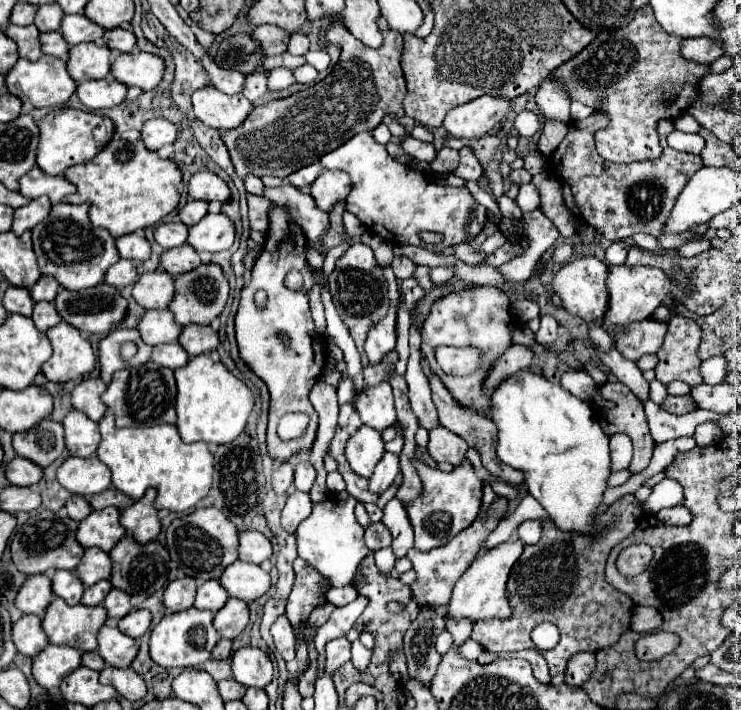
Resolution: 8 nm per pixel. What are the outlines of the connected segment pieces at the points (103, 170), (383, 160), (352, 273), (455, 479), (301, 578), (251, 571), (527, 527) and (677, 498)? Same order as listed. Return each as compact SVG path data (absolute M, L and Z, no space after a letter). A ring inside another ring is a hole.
M114 137L96 159L70 167L64 177L78 189L66 197L66 202L79 205L88 201L92 225L108 229L114 239L160 223L180 203L180 167L172 159L160 159L156 151L150 151L142 143L142 139L124 141Z
M372 133L354 135L354 139L324 155L320 163L326 169L342 169L350 175L352 191L346 197L346 209L354 213L366 229L392 245L407 243L420 246L420 231L444 233L444 241L466 237L464 223L470 217L470 211L474 211L474 217L468 233L480 233L486 225L486 207L480 205L466 187L440 185L434 175L398 163L388 155L384 145L376 143Z
M356 241L336 261L336 269L330 275L328 283L330 283L330 293L332 293L336 311L340 313L342 321L350 329L350 335L354 337L358 353L362 357L362 365L366 367L368 365L366 351L364 351L366 331L370 331L370 327L374 327L374 323L378 323L378 319L386 317L386 311L390 307L390 297L386 295L386 277L382 275L382 267L376 263L372 249L368 245L362 245L360 241Z
M414 459L414 467L422 479L422 495L406 505L410 523L416 533L416 549L430 551L434 547L444 545L444 539L452 539L460 531L464 531L480 513L482 505L482 481L476 477L474 467L468 459L464 459L458 467L454 467L450 473L444 473L440 469L432 469L420 459Z
M302 559L294 561L294 573L296 573L296 583L288 597L286 617L294 627L298 627L298 623L302 619L308 619L310 611L322 601L320 583L324 577L318 575L318 571L314 571L314 567L310 567Z
M236 561L226 567L220 577L220 583L230 597L250 603L270 589L270 575L260 565Z
M524 521L520 527L518 527L518 537L526 543L526 545L532 545L532 543L538 543L542 535L542 527L538 521Z
M662 479L660 483L654 485L652 495L644 501L644 513L658 513L660 509L682 505L682 501L684 501L682 485L674 479Z

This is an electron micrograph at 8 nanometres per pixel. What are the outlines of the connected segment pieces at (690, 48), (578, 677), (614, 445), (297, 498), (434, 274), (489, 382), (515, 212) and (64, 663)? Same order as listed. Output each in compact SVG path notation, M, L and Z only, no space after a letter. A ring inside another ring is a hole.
M708 37L688 39L682 43L682 55L698 63L712 63L718 57L722 57L722 47L718 41L708 39Z
M574 653L568 659L566 671L564 671L564 683L572 687L580 687L590 677L590 671L594 669L594 653Z
M612 435L610 437L612 451L612 471L622 471L632 461L632 441L628 435Z
M294 491L284 509L282 509L282 527L290 533L294 533L298 529L298 523L302 523L302 519L306 519L306 515L310 515L312 511L312 501L308 493L302 491Z
M436 267L436 269L430 269L430 279L434 285L442 285L446 281L452 279L452 271L450 269L444 269L444 267Z
M512 345L510 351L506 351L500 361L494 365L494 369L490 371L488 379L486 379L486 389L496 389L504 379L508 379L510 375L528 369L530 361L532 361L534 353L530 347L526 345Z
M503 195L498 201L498 208L504 218L514 218L520 220L522 211L518 207L516 201L510 199L507 195Z
M48 645L42 653L34 657L32 663L32 675L38 685L44 689L58 687L66 675L70 675L74 669L82 665L80 651L74 651L74 647L58 647Z

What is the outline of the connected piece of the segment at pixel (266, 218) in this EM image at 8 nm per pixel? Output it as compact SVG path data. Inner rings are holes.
M248 195L248 207L250 207L250 227L254 231L266 233L270 229L270 211L274 205L266 197Z

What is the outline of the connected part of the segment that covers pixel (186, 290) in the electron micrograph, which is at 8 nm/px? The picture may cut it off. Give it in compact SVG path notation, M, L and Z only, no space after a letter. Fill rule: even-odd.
M208 263L176 277L176 295L168 309L174 313L178 325L190 325L190 323L210 325L222 313L226 299L228 299L228 279L216 263Z

